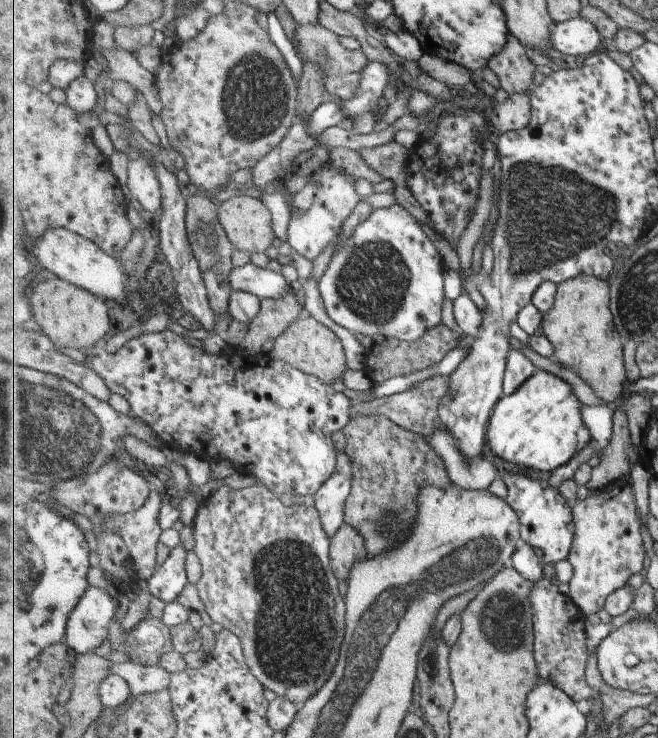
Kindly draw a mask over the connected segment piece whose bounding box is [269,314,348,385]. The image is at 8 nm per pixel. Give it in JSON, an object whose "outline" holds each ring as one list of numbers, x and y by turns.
{"outline":[[310,314,295,320,277,338,269,355,272,359,289,363,306,374,317,376,321,382,329,385,335,382,335,380,342,378,348,370,347,356,345,356,343,344,337,338,337,334]]}

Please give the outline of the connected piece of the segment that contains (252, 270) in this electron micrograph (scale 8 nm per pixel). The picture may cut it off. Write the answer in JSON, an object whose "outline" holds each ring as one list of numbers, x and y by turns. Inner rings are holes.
{"outline":[[251,263,242,268,234,268,231,272,231,287,232,290,251,292,262,300,283,298,292,289,279,272]]}

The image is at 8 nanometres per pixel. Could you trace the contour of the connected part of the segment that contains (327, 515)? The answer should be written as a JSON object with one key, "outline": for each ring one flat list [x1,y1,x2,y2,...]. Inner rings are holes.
{"outline":[[341,452,338,454,335,473,314,495,315,508,319,510,323,530,327,532,330,541,344,526,345,504,351,494,352,483,351,458]]}

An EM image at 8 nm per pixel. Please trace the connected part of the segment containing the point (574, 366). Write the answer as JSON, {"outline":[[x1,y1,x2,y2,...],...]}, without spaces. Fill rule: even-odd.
{"outline":[[581,274,558,285,553,308,544,315,541,333,555,346,552,360,584,380,603,402,621,398,627,370,623,362,624,339,611,310,610,282]]}

